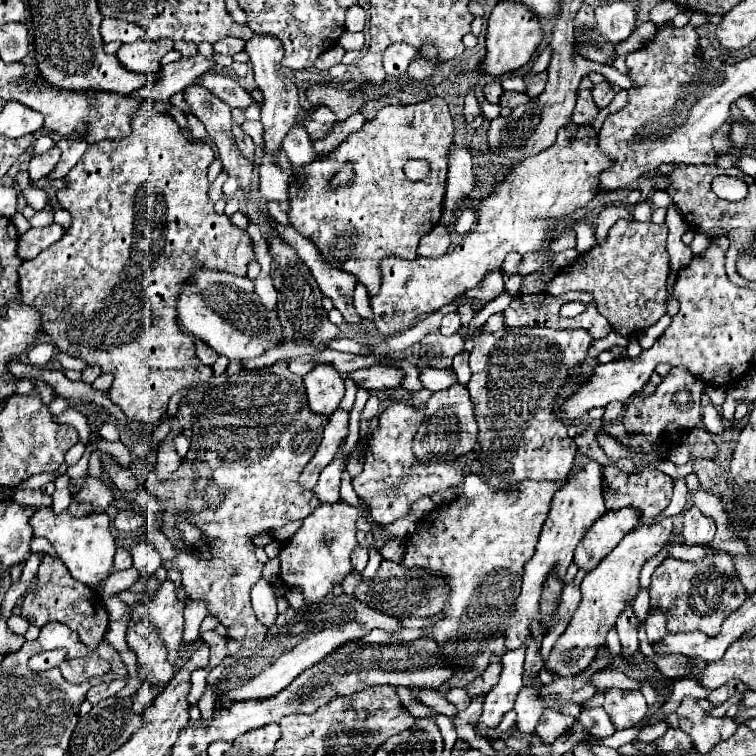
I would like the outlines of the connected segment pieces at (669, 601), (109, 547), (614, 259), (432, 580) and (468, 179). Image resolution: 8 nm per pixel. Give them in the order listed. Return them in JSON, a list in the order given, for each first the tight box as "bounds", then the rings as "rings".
[{"bounds":[649,552,745,636],"rings":[[[717,552],[713,558],[683,562],[675,558],[667,558],[655,572],[649,588],[651,608],[665,610],[667,630],[689,632],[701,630],[707,636],[717,636],[725,618],[737,610],[745,602],[745,586],[739,582],[739,574],[735,570],[733,558],[727,552]]]},{"bounds":[29,508,115,588],"rings":[[[39,508],[29,518],[33,526],[33,536],[47,538],[59,558],[69,568],[71,576],[83,582],[89,588],[97,588],[97,584],[111,572],[113,556],[115,556],[115,538],[109,530],[109,516],[105,512],[93,512],[87,516],[71,516],[69,512],[55,514],[51,508]]]},{"bounds":[547,220,669,336],"rings":[[[617,220],[603,242],[581,254],[549,282],[547,294],[565,294],[571,290],[591,292],[599,312],[611,322],[615,332],[623,336],[639,334],[667,312],[665,280],[669,276],[669,256],[665,244],[665,224]]]},{"bounds":[353,560,449,618],"rings":[[[383,560],[373,578],[359,580],[353,596],[359,602],[365,602],[369,608],[381,610],[395,618],[433,616],[441,612],[441,606],[445,606],[445,598],[449,598],[449,586],[445,586],[445,582],[437,578],[437,574],[429,574],[429,570],[407,568],[407,566]]]},{"bounds":[441,146,475,228],"rings":[[[453,146],[449,150],[449,176],[447,176],[447,192],[445,192],[445,212],[441,218],[441,224],[451,228],[451,222],[455,220],[455,210],[461,204],[465,196],[473,190],[475,178],[473,178],[473,156],[469,150]]]}]

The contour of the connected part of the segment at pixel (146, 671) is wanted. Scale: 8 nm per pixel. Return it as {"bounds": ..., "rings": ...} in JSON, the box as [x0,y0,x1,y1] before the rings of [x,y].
{"bounds":[127,622,175,688],"rings":[[[131,622],[127,630],[127,644],[135,650],[141,662],[141,682],[151,682],[155,688],[163,688],[167,680],[173,678],[175,668],[165,662],[167,650],[161,646],[161,638],[157,638],[157,626],[153,626],[153,622]]]}

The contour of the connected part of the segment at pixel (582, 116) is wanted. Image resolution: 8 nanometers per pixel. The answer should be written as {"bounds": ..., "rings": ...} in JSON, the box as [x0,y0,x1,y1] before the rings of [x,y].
{"bounds":[573,76,599,126],"rings":[[[585,76],[583,78],[583,92],[579,94],[579,108],[581,108],[581,100],[583,100],[583,110],[573,112],[573,122],[579,126],[581,124],[593,124],[597,114],[599,114],[599,108],[595,106],[593,96],[591,96],[591,88],[593,88],[593,82]]]}

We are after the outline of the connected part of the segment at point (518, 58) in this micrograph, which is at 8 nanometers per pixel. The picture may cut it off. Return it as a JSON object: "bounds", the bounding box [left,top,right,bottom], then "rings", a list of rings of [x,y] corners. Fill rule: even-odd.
{"bounds":[483,2,543,76],"rings":[[[497,2],[487,24],[489,24],[487,58],[483,62],[483,70],[493,76],[501,76],[505,72],[525,66],[531,60],[531,56],[535,54],[535,50],[543,38],[543,30],[541,30],[541,24],[537,22],[537,18],[533,18],[533,14],[529,14],[529,10],[525,10],[525,6],[517,6],[517,2]]]}

